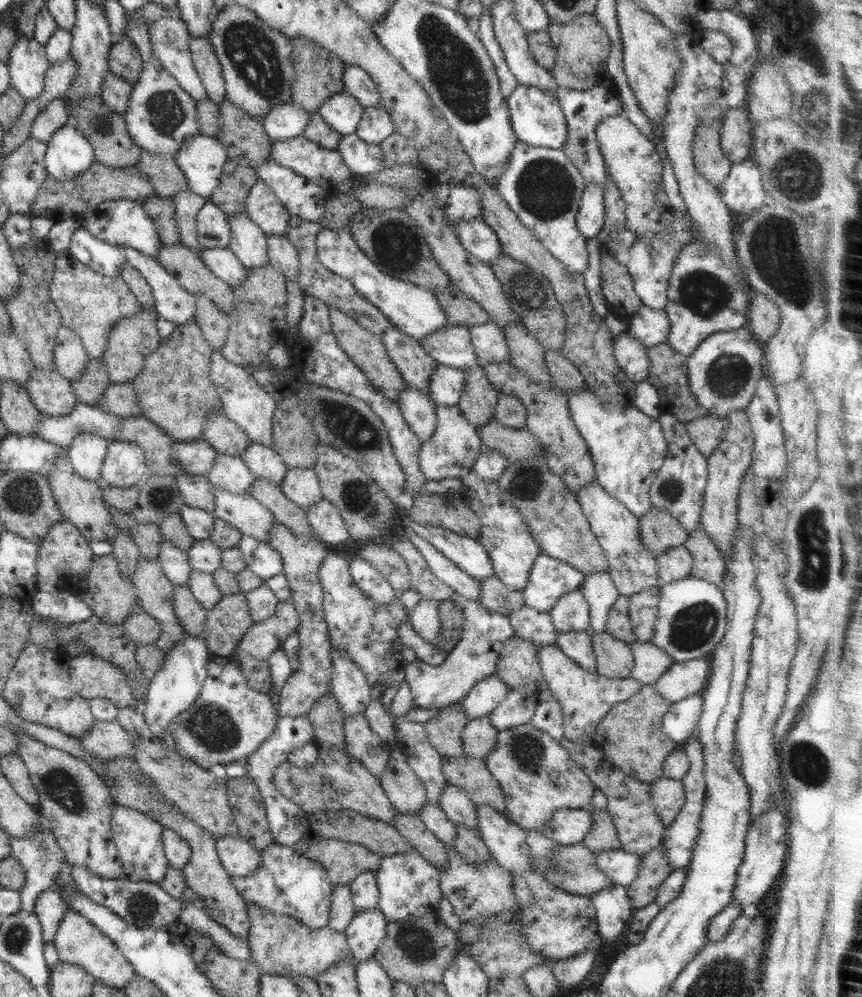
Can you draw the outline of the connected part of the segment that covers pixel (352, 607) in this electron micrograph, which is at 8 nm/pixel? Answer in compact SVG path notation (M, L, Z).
M330 551L319 568L319 579L323 588L323 609L331 646L361 668L368 677L372 699L380 700L384 709L390 713L392 700L405 680L404 668L408 663L401 654L403 644L397 637L397 627L401 622L409 620L409 613L399 598L392 600L387 606L369 599L353 581L349 561L349 558Z

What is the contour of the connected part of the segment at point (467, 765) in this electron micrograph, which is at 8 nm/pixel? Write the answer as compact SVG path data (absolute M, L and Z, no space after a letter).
M468 757L443 758L442 767L447 784L461 788L475 806L487 804L508 819L500 783L490 774L485 760Z

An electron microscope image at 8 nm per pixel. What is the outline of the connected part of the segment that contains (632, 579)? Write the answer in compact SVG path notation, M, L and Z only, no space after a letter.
M596 480L576 492L584 516L609 562L609 575L621 595L633 595L659 584L658 565L651 550L641 541L639 517L634 516L619 500L610 496Z

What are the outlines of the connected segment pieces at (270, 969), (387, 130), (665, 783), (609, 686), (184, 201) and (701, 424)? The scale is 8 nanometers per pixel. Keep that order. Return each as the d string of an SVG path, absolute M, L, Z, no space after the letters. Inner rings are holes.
M247 903L250 930L248 941L252 962L263 974L285 976L302 974L314 978L316 974L333 968L344 959L352 959L345 933L328 926L310 928L288 915L277 915L261 909L254 903Z
M382 106L364 109L361 121L355 132L364 142L379 145L388 136L395 133L395 126Z
M664 776L649 783L654 812L665 827L672 825L685 801L683 782Z
M547 644L537 647L542 676L551 692L552 698L558 700L563 713L564 737L574 744L585 745L597 741L596 727L602 718L619 703L624 703L635 696L642 688L641 682L634 678L604 677L598 672L588 672L576 661L568 658L560 647Z
M191 190L177 192L172 199L176 226L180 232L180 243L200 256L205 249L198 244L196 236L196 215L207 201Z
M712 414L686 423L691 441L705 457L709 457L720 444L726 427L725 417Z

